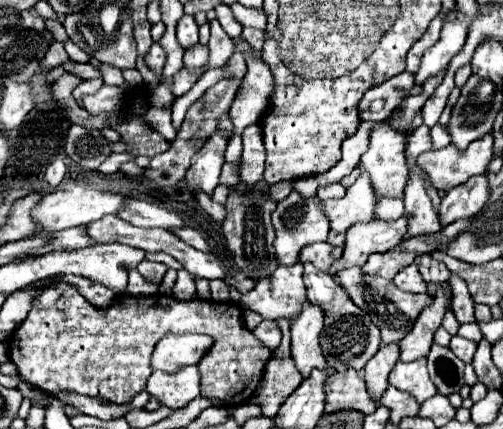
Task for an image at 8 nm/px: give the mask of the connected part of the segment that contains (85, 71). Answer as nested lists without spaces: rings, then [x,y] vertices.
[[[68,62],[68,64],[64,64],[64,68],[66,68],[68,72],[72,72],[72,74],[76,74],[76,76],[84,78],[84,80],[92,80],[92,78],[98,78],[98,76],[100,76],[100,70],[92,68],[90,64],[76,64],[76,62]]]

